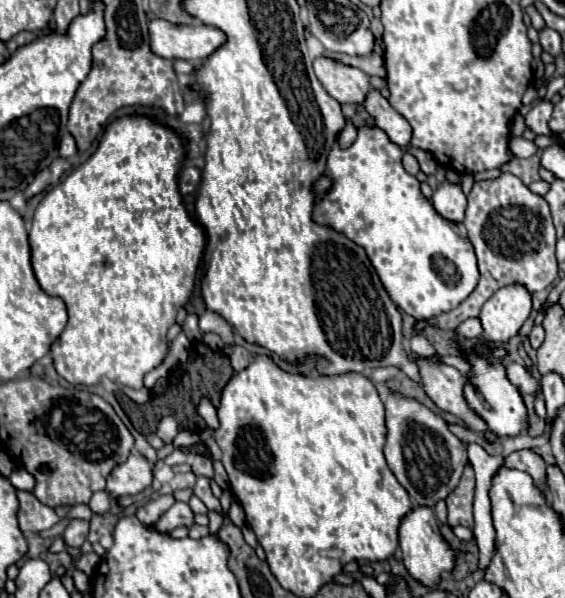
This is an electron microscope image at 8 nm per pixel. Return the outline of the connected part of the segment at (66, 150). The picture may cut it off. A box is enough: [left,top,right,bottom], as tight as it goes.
[59,133,77,159]

